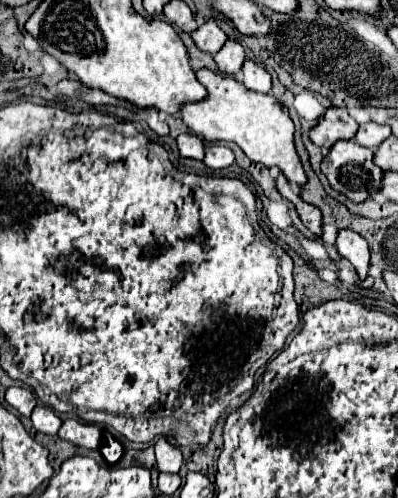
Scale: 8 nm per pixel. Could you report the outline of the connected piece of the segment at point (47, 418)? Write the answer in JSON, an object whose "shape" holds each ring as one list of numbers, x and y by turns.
{"shape":[[42,404,34,408,34,412,32,412,30,418,32,418,34,428,36,428,38,432,42,432,42,434,50,434,50,436,54,436,54,434,58,432,58,428,62,426,60,416,58,416,52,408,42,406]]}

